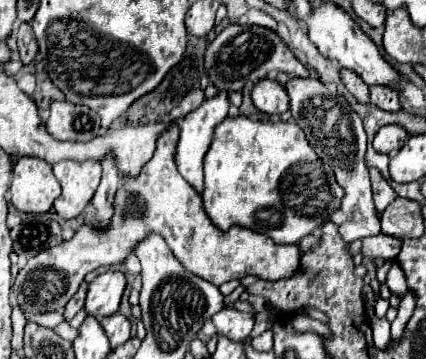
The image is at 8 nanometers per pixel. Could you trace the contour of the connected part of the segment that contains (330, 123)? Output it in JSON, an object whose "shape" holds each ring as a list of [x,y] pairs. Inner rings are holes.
{"shape":[[[291,78],[285,88],[291,100],[289,112],[293,116],[293,122],[305,130],[309,144],[315,148],[317,156],[333,168],[337,182],[345,190],[341,210],[347,216],[347,220],[339,226],[341,238],[345,242],[353,242],[365,236],[379,234],[381,226],[371,200],[369,170],[363,160],[367,148],[367,136],[361,118],[357,116],[357,112],[351,114],[349,102],[339,94],[331,94],[331,90],[319,78]]]}

